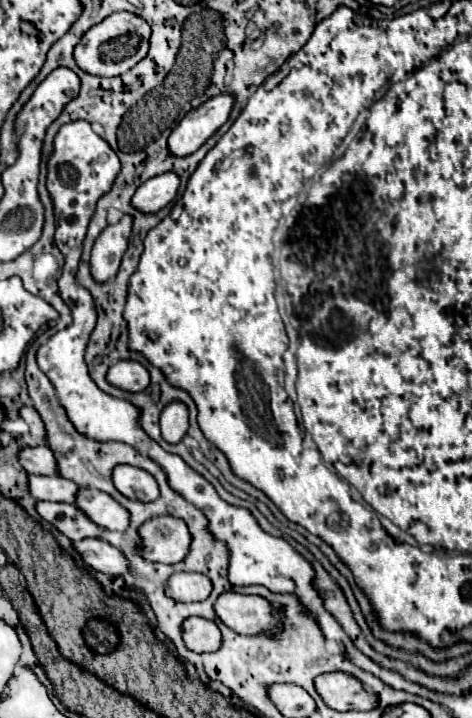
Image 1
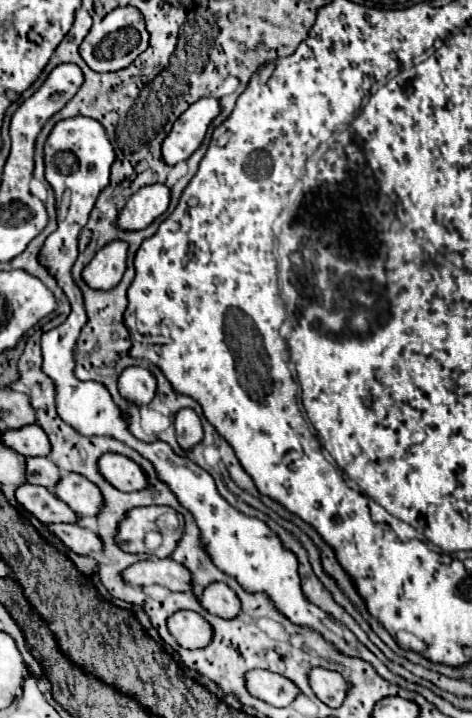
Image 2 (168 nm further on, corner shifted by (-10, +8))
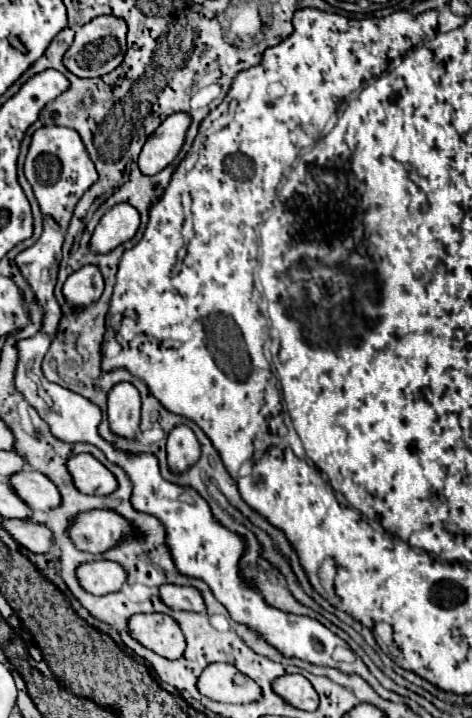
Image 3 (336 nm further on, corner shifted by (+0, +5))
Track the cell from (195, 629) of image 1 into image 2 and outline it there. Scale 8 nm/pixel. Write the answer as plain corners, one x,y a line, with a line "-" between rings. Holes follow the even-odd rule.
178,611
166,619
166,627
184,649
200,649
210,643
210,625
194,611

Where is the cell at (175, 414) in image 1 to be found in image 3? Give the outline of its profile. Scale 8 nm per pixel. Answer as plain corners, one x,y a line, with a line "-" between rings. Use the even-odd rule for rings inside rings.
178,424
176,428
172,428
172,432
168,434
166,450
168,450
168,464
176,472
190,468
200,458
198,438
186,424

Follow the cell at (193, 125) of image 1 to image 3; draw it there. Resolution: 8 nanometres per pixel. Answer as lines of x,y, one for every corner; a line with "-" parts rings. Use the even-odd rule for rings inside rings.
176,112
160,124
158,132
154,132
146,140
146,144
140,152
138,166
140,166
142,174
154,176
160,170
164,170
178,156
178,152
182,150
182,144
184,144
186,130
190,128
190,122
192,122
190,114

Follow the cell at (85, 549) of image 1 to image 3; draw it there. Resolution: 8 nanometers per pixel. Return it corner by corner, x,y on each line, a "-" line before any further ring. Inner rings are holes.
4,520
4,528
16,538
22,548
30,552
46,554
52,550
52,530
42,524
30,520

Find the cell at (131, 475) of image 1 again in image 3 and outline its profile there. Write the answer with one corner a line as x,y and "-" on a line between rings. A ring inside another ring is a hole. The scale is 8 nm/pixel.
78,454
68,460
74,484
84,494
112,494
118,488
116,476
92,454

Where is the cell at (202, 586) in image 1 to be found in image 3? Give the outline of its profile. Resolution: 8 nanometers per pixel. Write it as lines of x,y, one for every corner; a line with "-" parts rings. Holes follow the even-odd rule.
98,560
98,562
88,562
78,568
78,580
84,590
90,594
110,594
110,592
120,592
122,584
128,578
128,572
120,568
120,564
110,562
110,560

